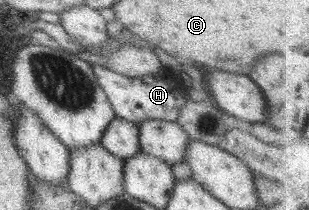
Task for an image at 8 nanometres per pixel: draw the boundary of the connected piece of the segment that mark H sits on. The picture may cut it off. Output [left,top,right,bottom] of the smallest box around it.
[92,65,187,125]

